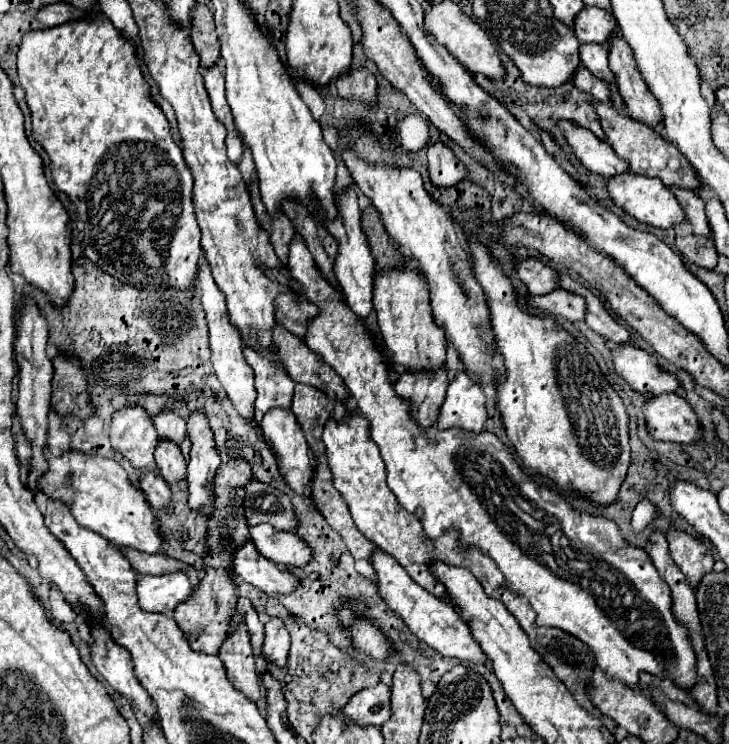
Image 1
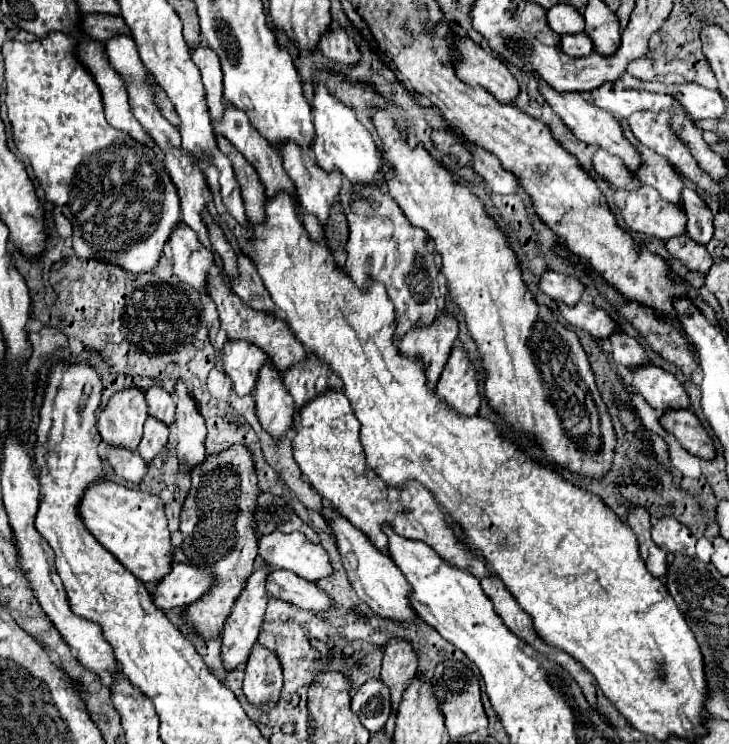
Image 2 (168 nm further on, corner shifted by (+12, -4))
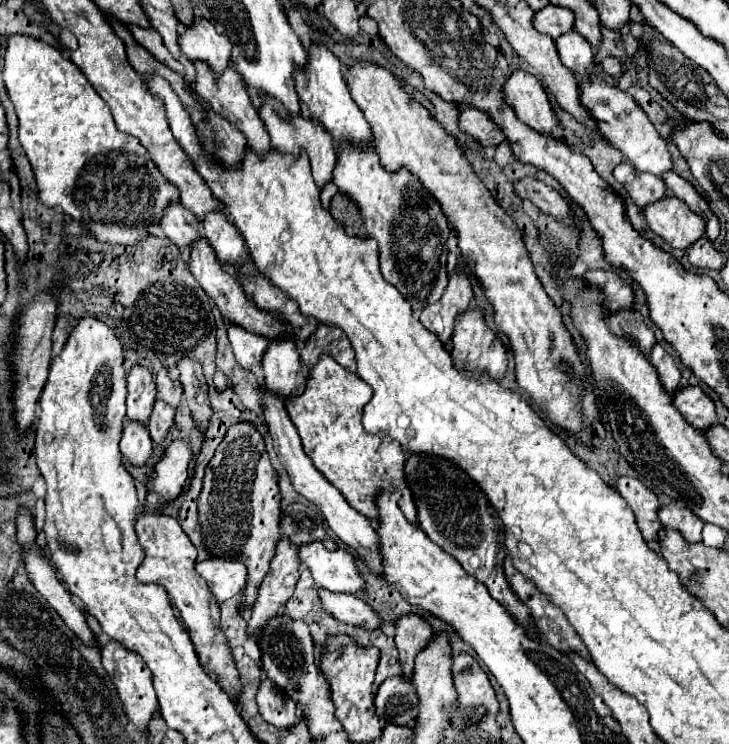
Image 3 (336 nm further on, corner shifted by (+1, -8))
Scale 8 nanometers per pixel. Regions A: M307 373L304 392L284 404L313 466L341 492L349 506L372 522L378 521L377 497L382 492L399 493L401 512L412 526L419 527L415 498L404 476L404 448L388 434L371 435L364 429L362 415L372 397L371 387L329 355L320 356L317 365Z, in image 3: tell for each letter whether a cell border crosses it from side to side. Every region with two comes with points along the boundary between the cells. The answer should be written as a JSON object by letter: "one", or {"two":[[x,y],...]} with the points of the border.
{"A":"one"}

